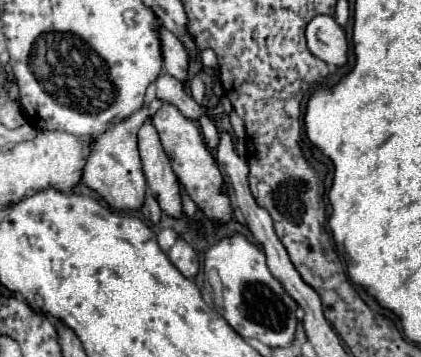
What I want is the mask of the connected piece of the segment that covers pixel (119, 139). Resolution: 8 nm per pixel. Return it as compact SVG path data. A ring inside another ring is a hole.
M155 98L153 102L143 106L141 110L133 112L133 116L121 120L113 128L91 138L89 156L87 156L87 162L83 166L81 180L91 190L95 190L109 206L113 206L117 210L139 210L143 206L147 182L145 182L145 176L141 170L139 152L137 152L137 130L145 122L147 116L153 116L159 110L161 104L163 102Z

